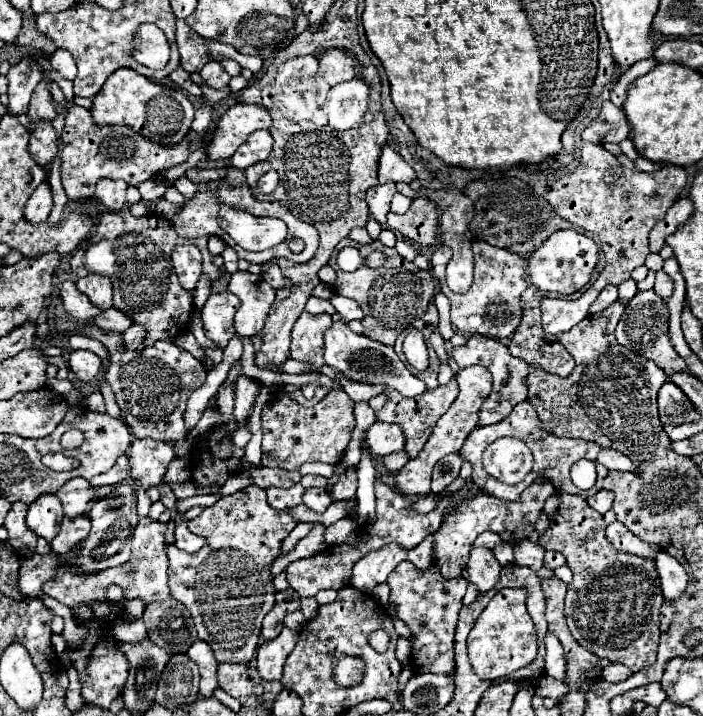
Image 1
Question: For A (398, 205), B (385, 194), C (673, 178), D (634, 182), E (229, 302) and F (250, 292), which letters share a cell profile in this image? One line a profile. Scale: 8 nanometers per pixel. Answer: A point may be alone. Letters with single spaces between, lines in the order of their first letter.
A
B
C D
E
F

